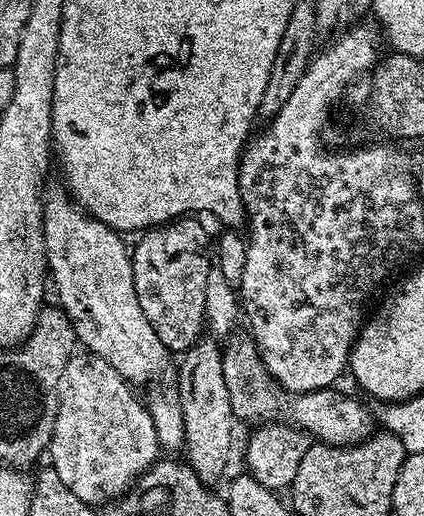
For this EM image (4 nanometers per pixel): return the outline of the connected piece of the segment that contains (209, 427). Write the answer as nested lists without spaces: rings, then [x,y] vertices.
[[[203,337],[181,356],[178,367],[178,388],[181,405],[184,409],[184,429],[186,461],[206,486],[215,486],[223,475],[234,447],[234,426],[236,420],[232,413],[232,401],[228,397],[228,385],[224,385],[224,365],[222,364],[222,347],[214,344],[210,337]]]

